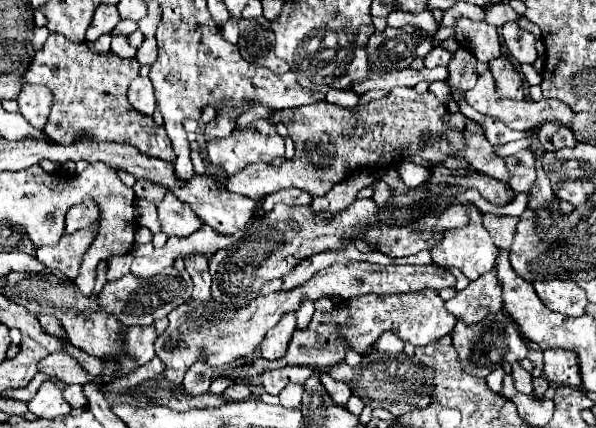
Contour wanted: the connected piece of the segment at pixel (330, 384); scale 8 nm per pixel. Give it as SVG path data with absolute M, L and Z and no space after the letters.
M320 373L320 381L324 383L324 389L326 389L326 391L328 391L328 395L332 397L332 401L334 401L336 405L344 407L344 405L346 405L346 401L348 401L348 397L352 395L350 387L348 387L346 383L342 383L342 381L332 379L328 373Z

